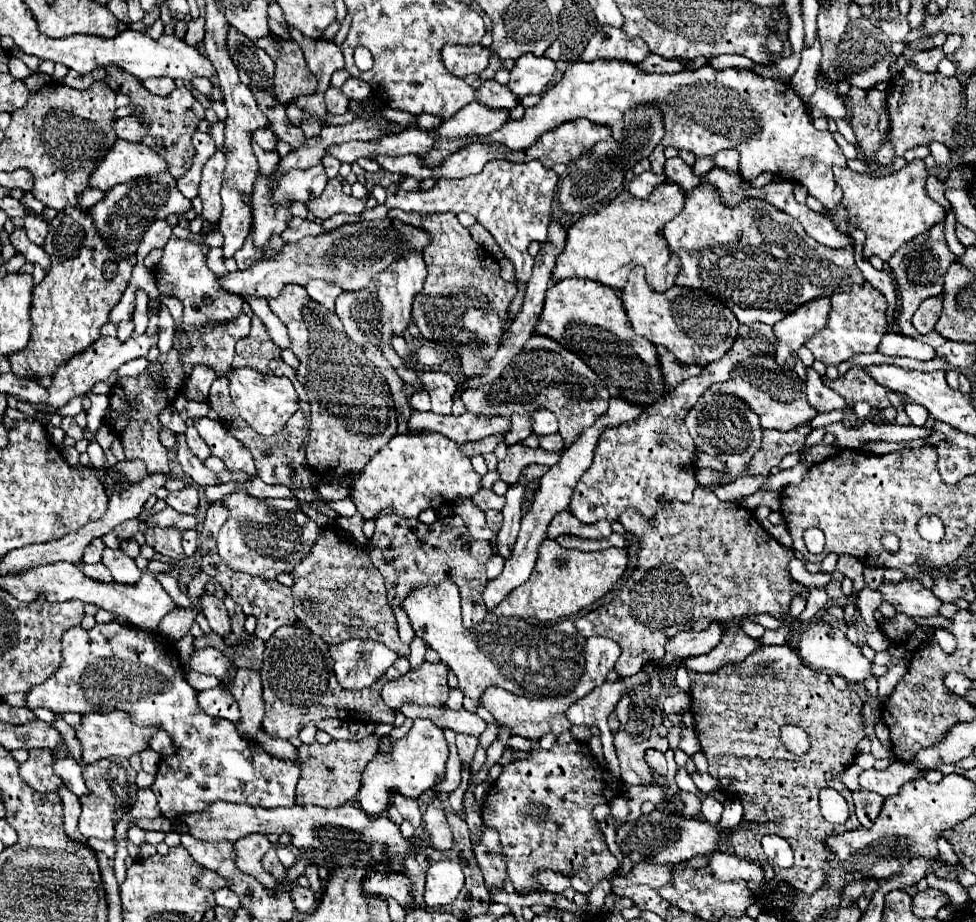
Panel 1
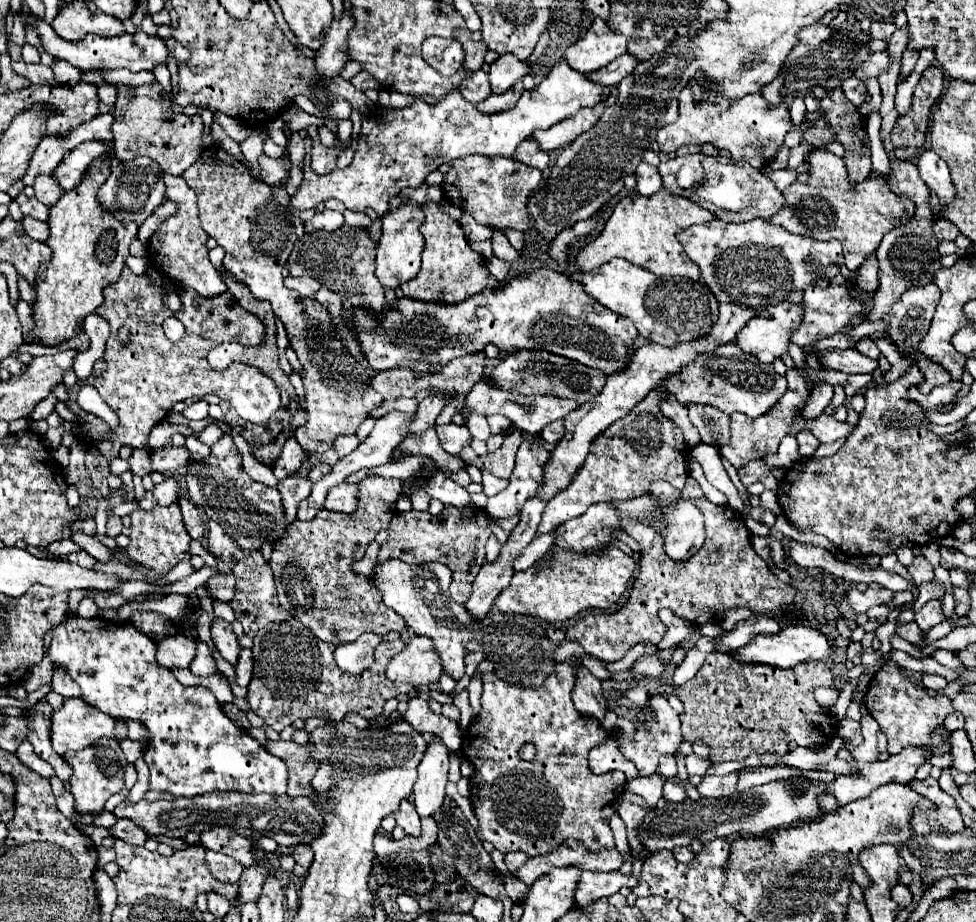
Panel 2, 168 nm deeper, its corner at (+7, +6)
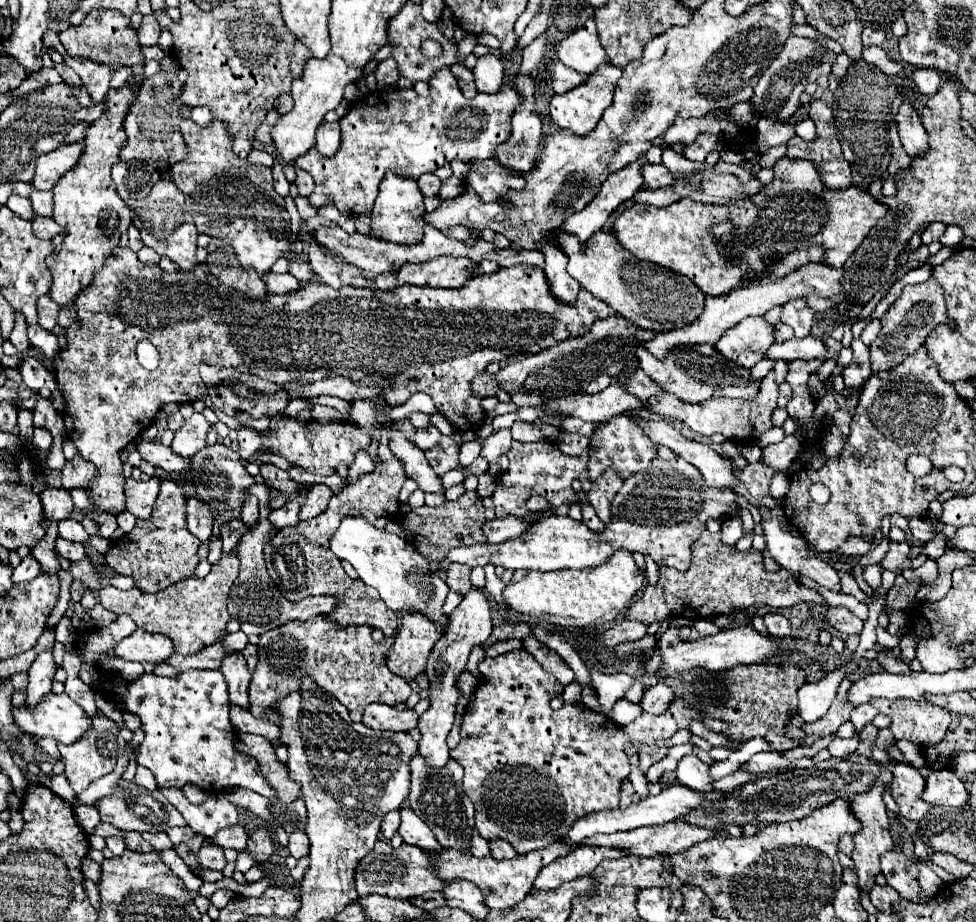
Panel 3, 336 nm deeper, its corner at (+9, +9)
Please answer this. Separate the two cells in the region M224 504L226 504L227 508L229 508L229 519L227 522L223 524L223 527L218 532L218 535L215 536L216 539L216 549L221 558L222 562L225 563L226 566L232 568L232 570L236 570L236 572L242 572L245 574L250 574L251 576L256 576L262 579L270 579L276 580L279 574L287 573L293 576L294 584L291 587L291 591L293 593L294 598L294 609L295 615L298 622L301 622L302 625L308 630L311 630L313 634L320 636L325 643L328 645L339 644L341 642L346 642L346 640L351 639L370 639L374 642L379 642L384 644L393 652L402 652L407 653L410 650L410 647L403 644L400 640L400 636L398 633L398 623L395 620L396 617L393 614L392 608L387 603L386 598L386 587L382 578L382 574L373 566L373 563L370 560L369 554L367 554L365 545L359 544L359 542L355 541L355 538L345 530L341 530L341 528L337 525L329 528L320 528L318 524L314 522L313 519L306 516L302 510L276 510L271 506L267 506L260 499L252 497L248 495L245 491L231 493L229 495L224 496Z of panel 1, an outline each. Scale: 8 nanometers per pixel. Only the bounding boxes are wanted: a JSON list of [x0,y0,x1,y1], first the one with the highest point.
[[215,491,322,580],[291,525,410,653]]

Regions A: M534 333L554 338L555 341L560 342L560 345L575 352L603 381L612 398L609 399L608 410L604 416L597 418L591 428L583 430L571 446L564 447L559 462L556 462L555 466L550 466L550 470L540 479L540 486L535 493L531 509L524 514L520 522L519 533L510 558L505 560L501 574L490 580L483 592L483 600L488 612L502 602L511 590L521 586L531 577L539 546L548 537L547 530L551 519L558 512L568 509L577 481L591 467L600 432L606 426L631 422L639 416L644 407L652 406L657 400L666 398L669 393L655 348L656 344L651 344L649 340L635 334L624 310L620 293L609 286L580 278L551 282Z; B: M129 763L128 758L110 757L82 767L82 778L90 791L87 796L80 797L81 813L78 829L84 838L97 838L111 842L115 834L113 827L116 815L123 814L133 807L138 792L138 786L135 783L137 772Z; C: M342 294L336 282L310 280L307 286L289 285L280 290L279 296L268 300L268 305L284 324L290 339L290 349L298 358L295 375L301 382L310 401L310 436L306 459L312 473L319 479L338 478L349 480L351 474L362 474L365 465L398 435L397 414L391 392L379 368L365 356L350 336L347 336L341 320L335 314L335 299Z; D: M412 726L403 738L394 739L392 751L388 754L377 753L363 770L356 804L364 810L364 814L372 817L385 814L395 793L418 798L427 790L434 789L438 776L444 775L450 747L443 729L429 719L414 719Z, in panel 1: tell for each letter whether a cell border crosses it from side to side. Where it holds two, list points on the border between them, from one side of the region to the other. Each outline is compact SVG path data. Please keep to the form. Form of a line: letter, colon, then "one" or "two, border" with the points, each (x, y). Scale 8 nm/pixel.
A: two, border (612, 397), (622, 397), (630, 403), (643, 407)
B: one
C: two, border (305, 287), (304, 289), (313, 299), (333, 313)
D: one

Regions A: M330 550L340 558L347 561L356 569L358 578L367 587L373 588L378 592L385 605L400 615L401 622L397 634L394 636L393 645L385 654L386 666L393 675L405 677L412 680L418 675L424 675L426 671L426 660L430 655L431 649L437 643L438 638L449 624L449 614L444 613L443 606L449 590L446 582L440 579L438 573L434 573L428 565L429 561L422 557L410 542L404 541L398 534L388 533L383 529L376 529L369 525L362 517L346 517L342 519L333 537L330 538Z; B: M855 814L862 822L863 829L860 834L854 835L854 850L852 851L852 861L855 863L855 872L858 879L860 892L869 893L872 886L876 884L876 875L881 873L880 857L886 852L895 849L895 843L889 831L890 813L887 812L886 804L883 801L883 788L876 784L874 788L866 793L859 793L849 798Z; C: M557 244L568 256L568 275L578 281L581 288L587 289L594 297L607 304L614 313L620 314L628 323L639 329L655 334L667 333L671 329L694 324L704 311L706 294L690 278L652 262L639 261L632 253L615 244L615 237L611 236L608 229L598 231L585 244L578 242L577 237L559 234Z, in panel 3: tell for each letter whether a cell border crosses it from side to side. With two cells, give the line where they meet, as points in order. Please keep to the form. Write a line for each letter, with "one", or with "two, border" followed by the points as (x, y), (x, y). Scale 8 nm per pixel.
A: two, border (400, 615), (406, 611), (419, 612), (443, 630)
B: one
C: one

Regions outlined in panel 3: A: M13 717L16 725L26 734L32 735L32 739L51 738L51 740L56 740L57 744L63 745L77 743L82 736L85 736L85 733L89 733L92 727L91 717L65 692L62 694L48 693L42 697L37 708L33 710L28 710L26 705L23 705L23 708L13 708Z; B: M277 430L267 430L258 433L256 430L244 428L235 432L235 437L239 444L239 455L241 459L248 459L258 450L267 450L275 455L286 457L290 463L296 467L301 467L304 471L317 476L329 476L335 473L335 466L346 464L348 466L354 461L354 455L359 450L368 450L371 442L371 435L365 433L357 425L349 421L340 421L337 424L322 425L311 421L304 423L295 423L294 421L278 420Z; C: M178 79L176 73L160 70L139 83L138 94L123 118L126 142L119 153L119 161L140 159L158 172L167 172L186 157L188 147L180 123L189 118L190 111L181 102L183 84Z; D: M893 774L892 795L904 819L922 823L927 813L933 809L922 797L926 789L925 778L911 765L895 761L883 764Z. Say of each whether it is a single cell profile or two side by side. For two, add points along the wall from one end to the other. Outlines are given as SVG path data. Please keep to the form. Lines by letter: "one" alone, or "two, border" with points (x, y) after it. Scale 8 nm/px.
A: one
B: one
C: one
D: one

